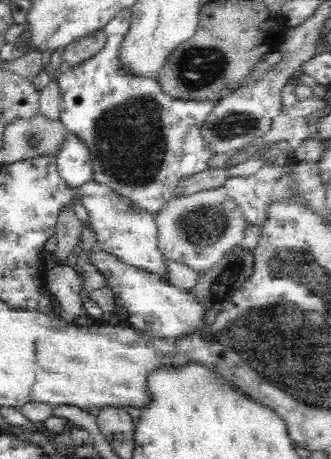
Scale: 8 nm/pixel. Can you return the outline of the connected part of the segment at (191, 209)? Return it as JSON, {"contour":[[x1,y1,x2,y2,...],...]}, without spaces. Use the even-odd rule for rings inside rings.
{"contour":[[224,186,169,200,157,214,158,249,163,257,187,264,196,273,208,269,244,240,245,221]]}

